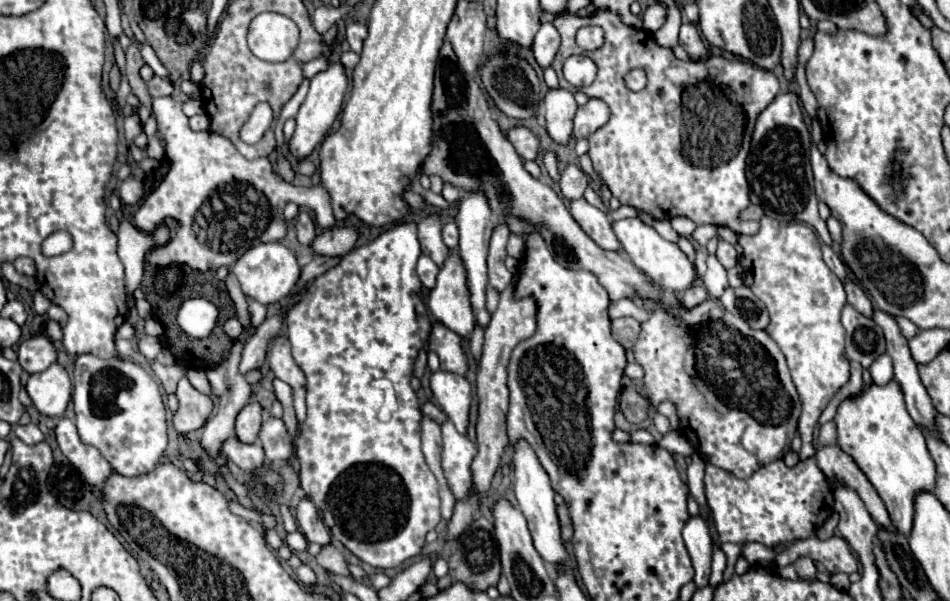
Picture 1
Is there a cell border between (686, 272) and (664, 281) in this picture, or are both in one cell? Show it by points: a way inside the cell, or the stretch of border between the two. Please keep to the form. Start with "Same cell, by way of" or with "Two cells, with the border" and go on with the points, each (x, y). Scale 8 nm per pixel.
Same cell, by way of (676, 279)

